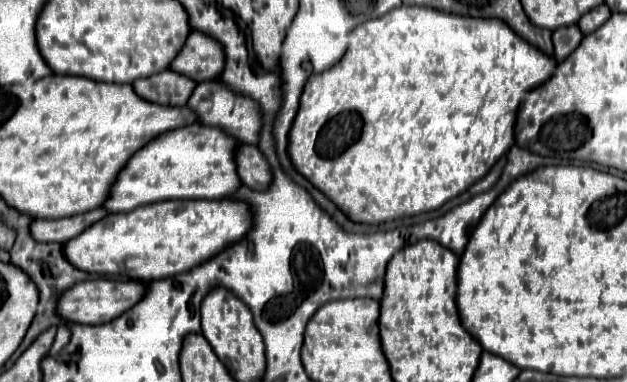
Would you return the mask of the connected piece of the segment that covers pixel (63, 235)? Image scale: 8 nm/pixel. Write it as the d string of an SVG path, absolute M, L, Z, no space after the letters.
M97 208L97 210L89 210L83 214L57 218L57 220L33 220L29 230L31 230L31 236L37 238L37 242L59 242L59 244L63 244L63 242L75 238L77 234L81 234L81 230L85 230L93 222L101 220L105 214L107 214L107 210Z

